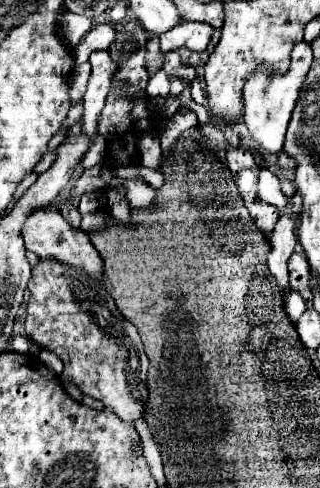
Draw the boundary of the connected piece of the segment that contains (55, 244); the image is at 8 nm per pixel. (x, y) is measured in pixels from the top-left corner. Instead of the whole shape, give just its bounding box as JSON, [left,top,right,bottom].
[22,205,102,279]

